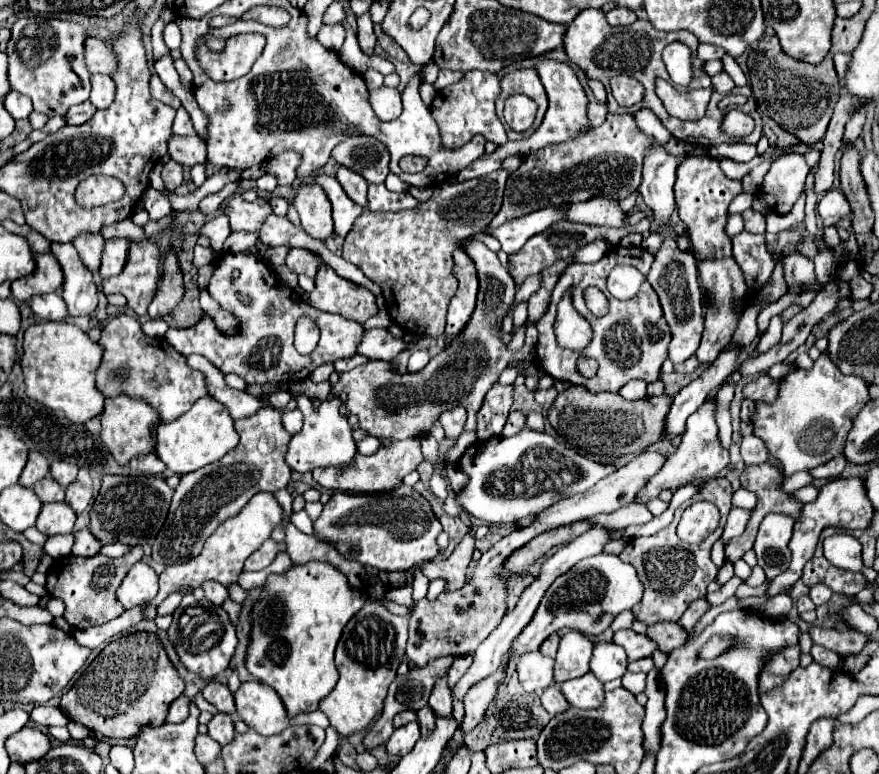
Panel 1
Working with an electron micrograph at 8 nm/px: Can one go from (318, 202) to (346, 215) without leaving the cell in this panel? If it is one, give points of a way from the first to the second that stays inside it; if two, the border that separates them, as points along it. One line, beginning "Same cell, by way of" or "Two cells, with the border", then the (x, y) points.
Two cells, with the border (312, 182), (321, 185), (324, 188), (324, 191), (326, 192), (328, 199), (330, 200), (333, 209), (334, 233)

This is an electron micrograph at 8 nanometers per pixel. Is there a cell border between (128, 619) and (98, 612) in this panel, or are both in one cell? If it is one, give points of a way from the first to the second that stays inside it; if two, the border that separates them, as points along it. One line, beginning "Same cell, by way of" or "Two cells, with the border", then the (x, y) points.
Two cells, with the border (73, 630), (84, 630), (93, 626), (103, 625), (119, 617), (125, 610)

